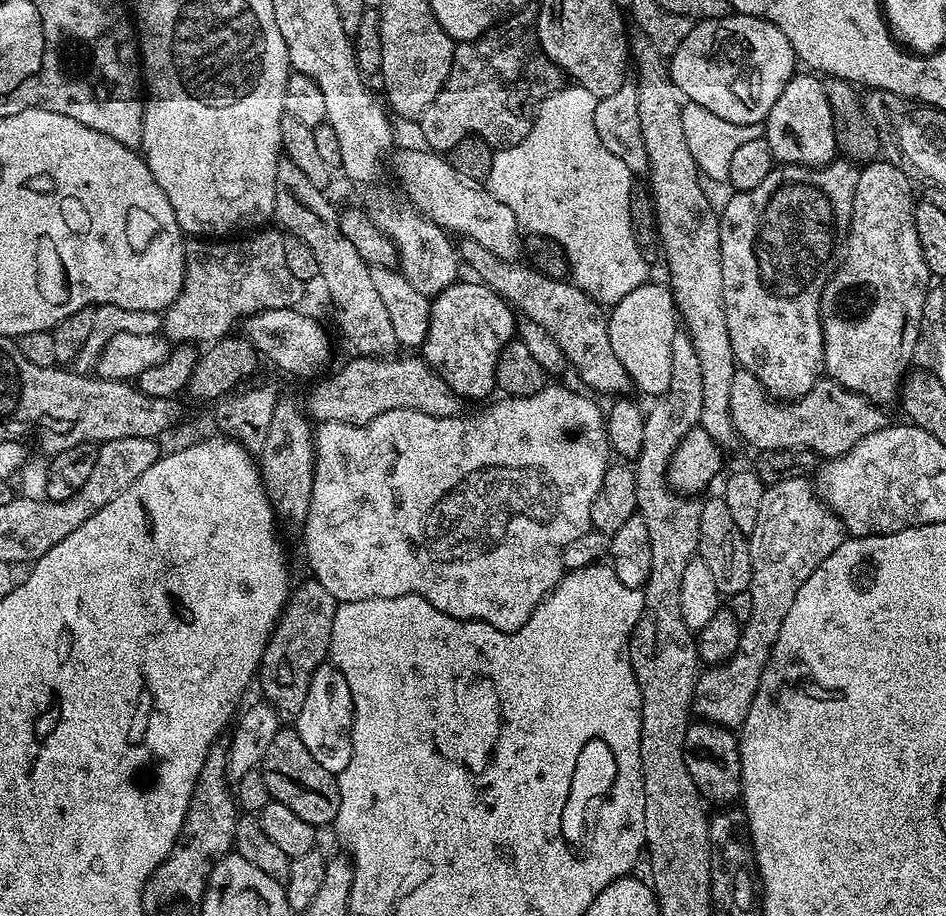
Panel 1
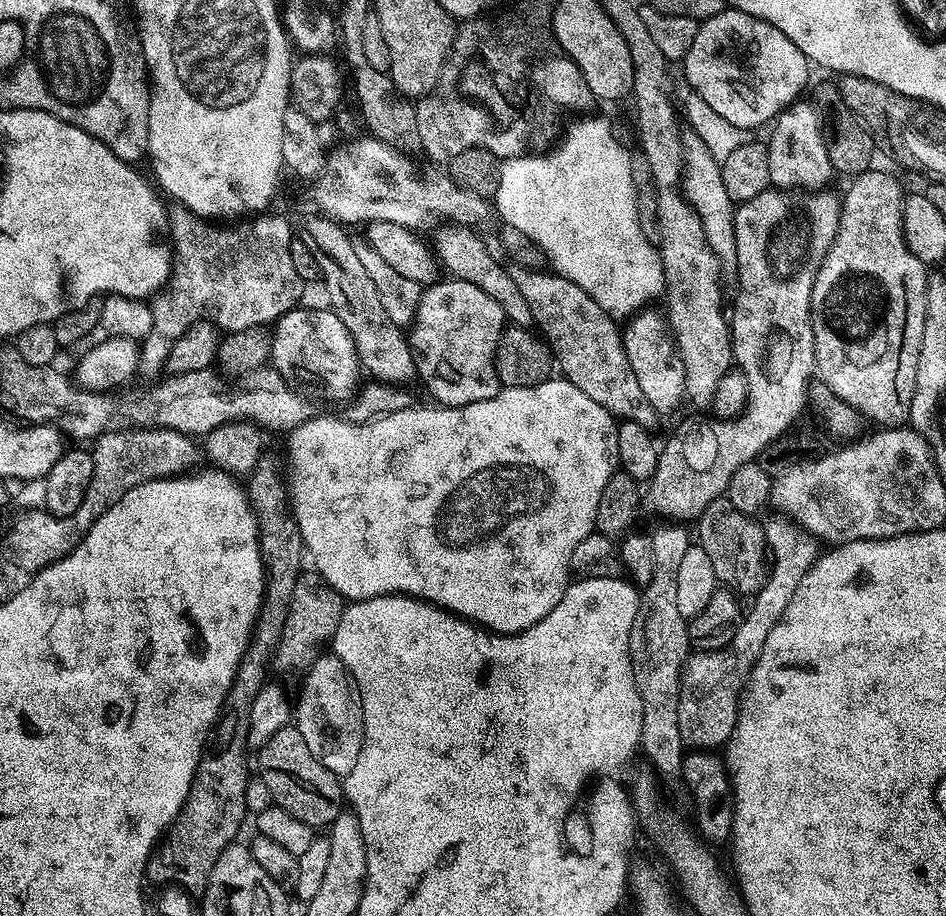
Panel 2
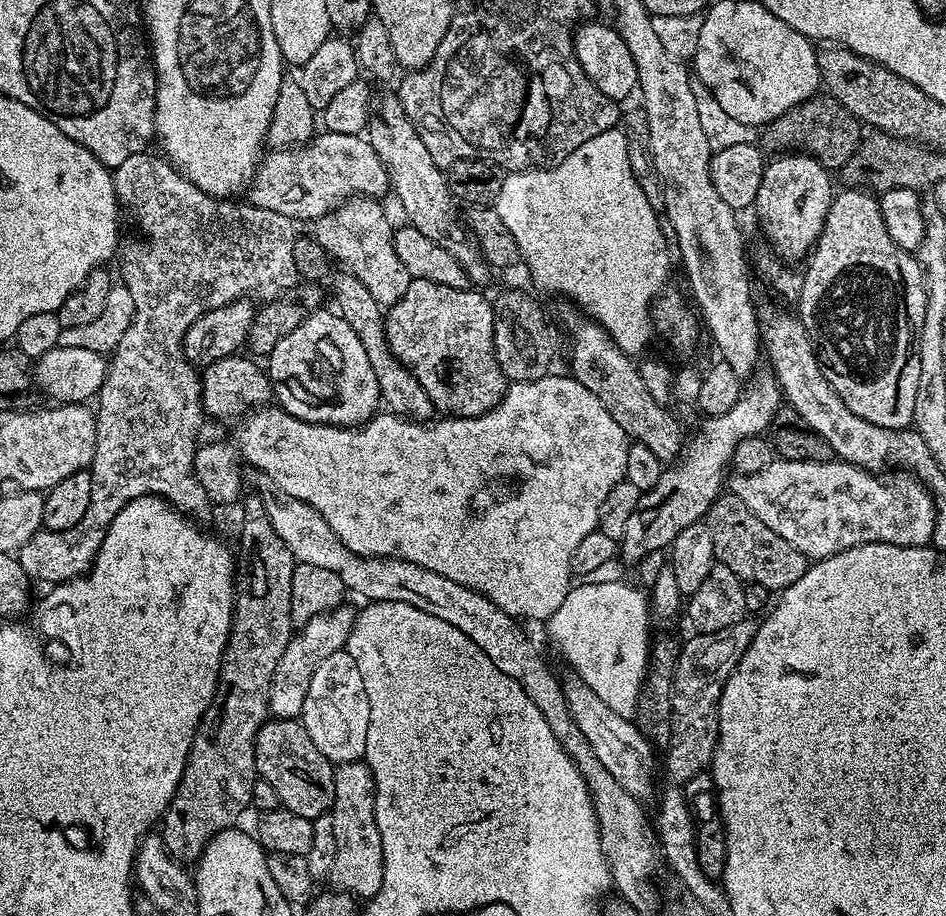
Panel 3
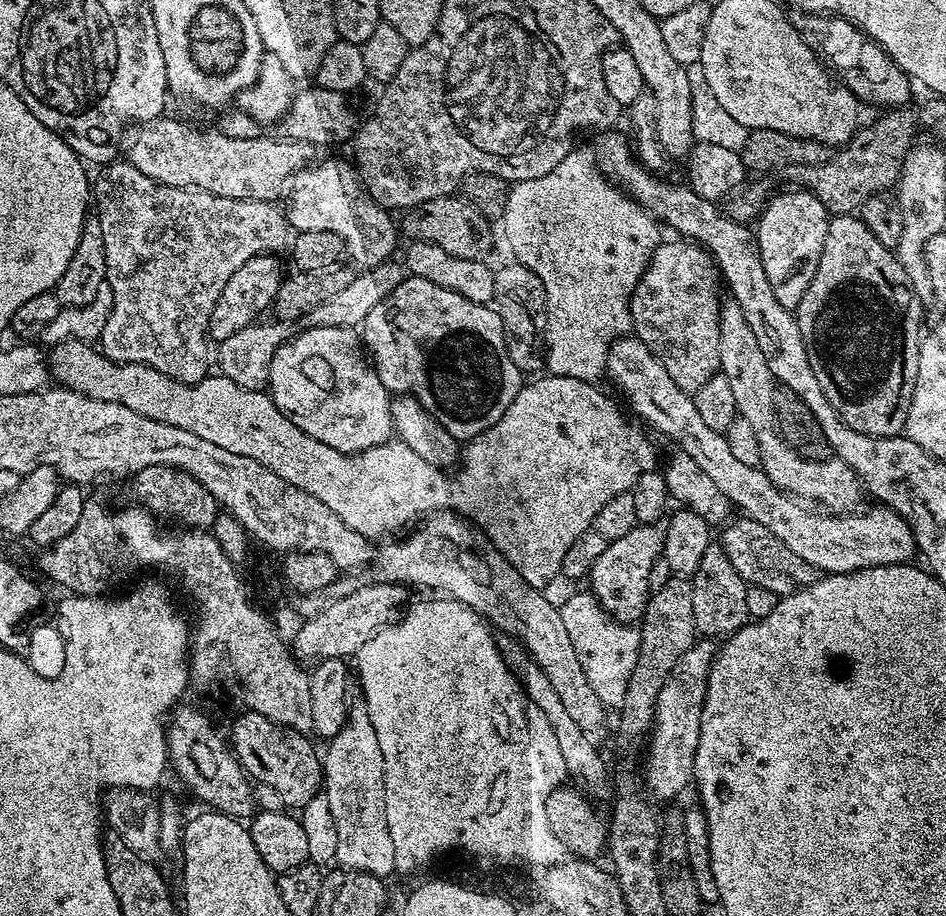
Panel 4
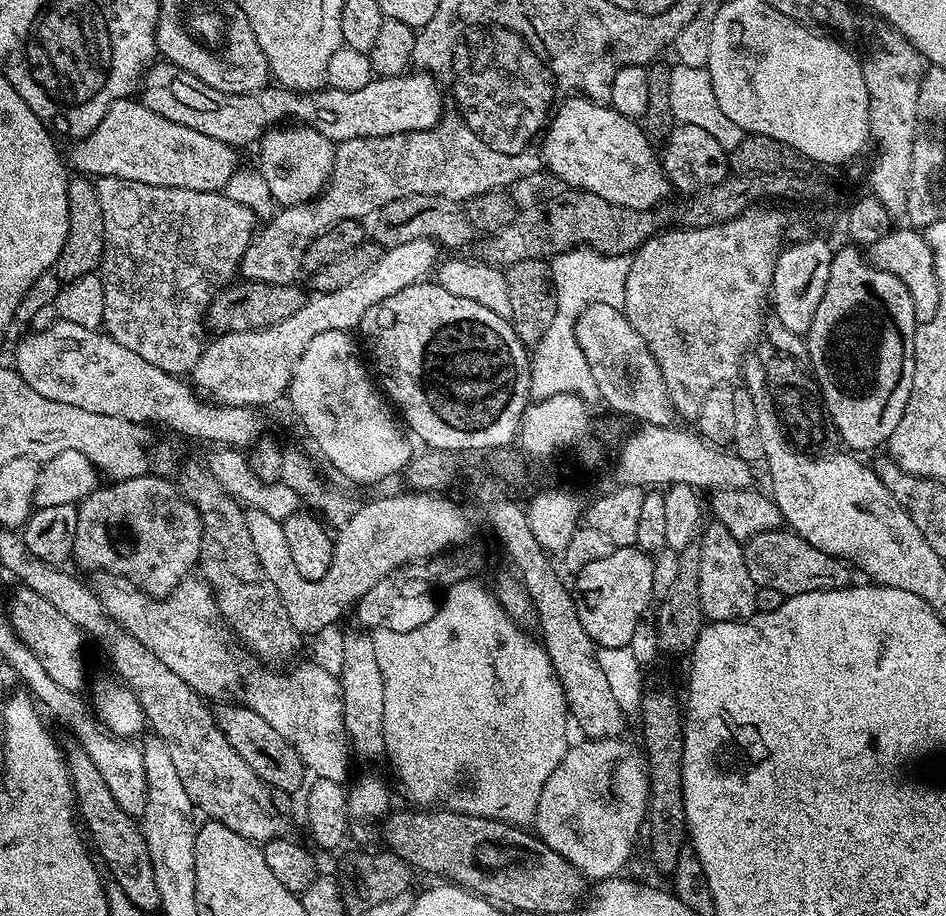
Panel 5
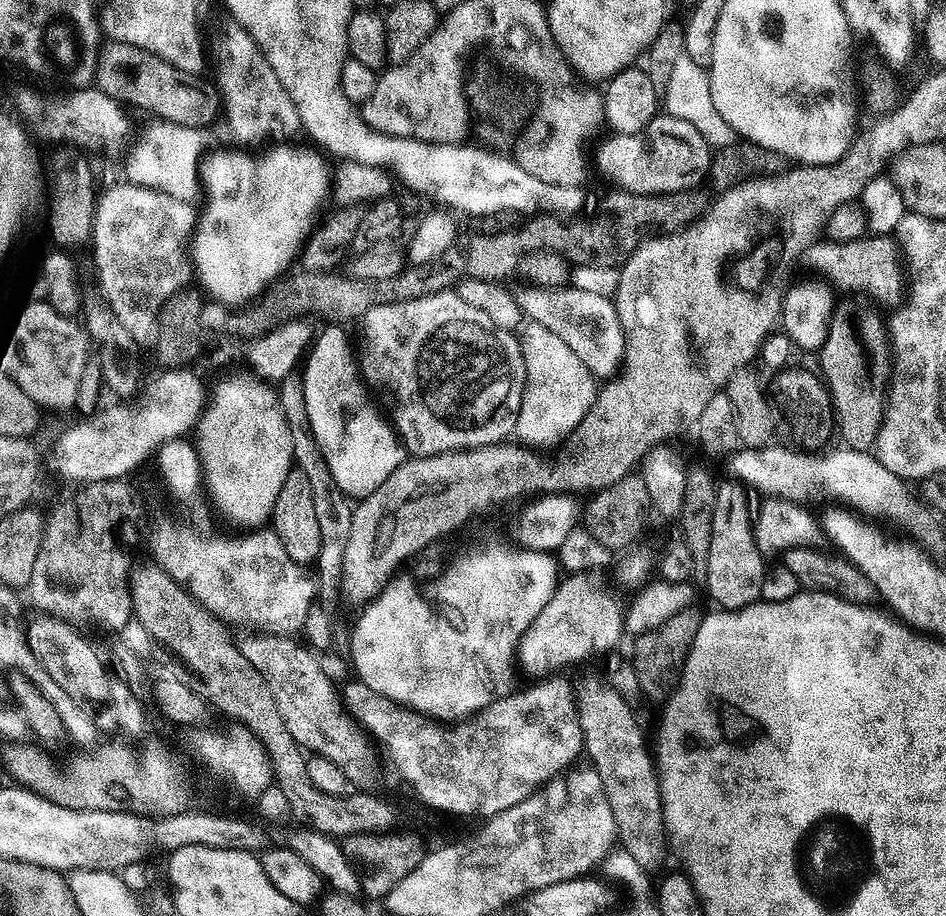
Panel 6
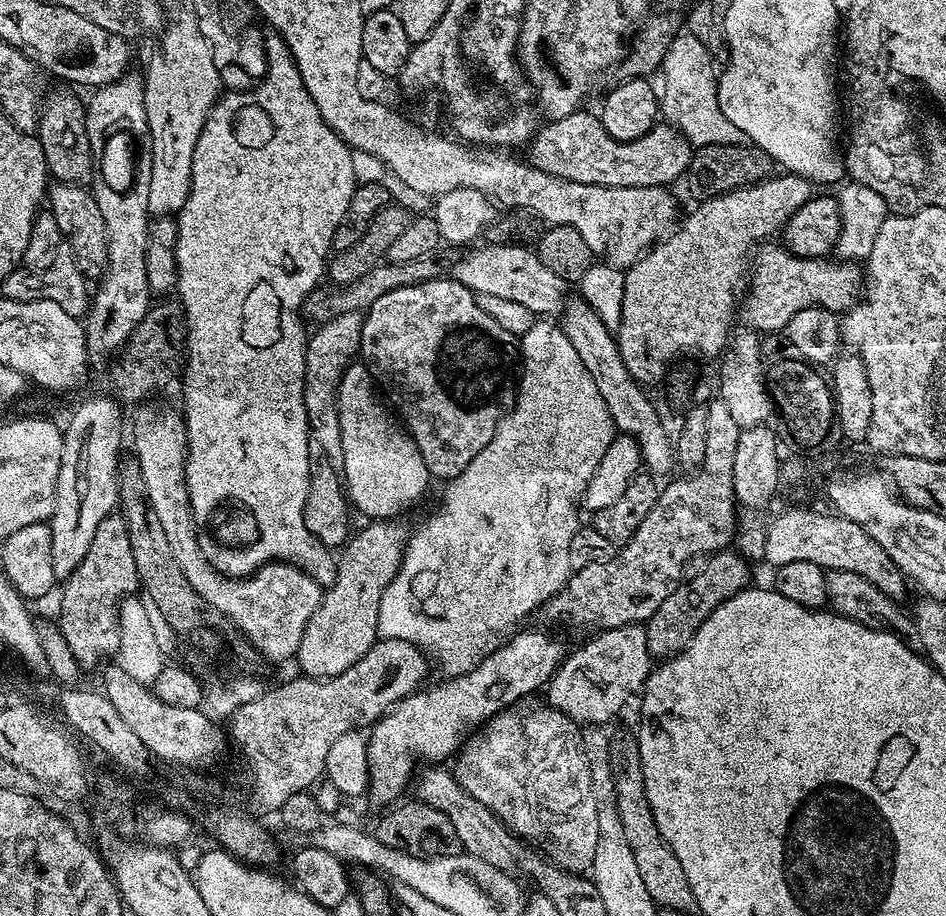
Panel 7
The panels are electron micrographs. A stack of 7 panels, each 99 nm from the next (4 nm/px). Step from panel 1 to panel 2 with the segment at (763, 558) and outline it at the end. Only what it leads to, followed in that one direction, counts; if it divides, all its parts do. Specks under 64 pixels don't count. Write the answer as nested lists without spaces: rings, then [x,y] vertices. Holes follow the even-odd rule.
[[[776,518],[765,525],[765,540],[770,551],[770,573],[760,591],[755,593],[757,602],[750,614],[742,617],[738,634],[726,647],[718,650],[696,650],[689,655],[680,675],[680,697],[678,698],[678,730],[685,745],[692,750],[720,750],[727,745],[736,725],[736,710],[740,707],[740,694],[744,681],[756,665],[756,659],[766,646],[770,630],[782,618],[798,582],[815,564],[818,556],[817,543],[806,535],[795,523]]]

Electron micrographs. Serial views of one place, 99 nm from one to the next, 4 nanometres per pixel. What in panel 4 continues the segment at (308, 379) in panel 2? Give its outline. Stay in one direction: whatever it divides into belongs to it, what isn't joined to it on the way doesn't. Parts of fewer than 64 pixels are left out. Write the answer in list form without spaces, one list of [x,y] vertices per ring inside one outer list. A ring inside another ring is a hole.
[[[338,326],[305,327],[303,331],[297,331],[280,347],[268,367],[267,387],[278,410],[282,410],[298,430],[310,434],[310,438],[318,438],[318,442],[326,442],[326,446],[334,446],[339,452],[365,452],[393,439],[390,414],[393,397],[386,386],[382,386],[382,378],[378,378],[372,367],[361,337],[353,329]]]

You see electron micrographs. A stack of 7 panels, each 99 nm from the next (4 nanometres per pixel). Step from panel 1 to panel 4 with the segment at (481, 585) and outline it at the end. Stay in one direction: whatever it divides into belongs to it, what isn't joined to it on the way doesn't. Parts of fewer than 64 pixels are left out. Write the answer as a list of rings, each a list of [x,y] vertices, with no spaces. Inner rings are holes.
[[[67,340],[65,344],[55,345],[51,352],[50,372],[55,382],[57,380],[60,383],[57,385],[74,392],[81,392],[83,396],[89,396],[91,400],[105,400],[106,402],[121,404],[130,410],[134,410],[134,414],[154,418],[154,422],[166,422],[170,426],[178,426],[182,430],[190,430],[190,434],[198,434],[198,438],[206,438],[206,442],[214,442],[214,446],[222,446],[222,450],[230,450],[230,454],[242,454],[246,458],[254,458],[254,462],[262,462],[262,466],[274,470],[274,474],[278,474],[278,478],[286,478],[286,482],[298,486],[298,490],[306,490],[306,494],[314,494],[314,498],[318,498],[318,502],[326,502],[326,506],[330,506],[330,510],[334,510],[334,514],[338,514],[338,518],[342,518],[342,522],[346,526],[350,526],[350,530],[354,530],[363,536],[376,538],[379,532],[400,532],[407,524],[410,524],[409,526],[415,525],[421,518],[427,518],[432,513],[451,509],[455,513],[459,513],[460,516],[467,517],[474,524],[480,525],[485,534],[492,540],[493,546],[508,558],[509,562],[522,574],[522,578],[526,578],[526,582],[530,582],[530,586],[538,589],[543,589],[544,584],[550,583],[555,576],[561,575],[560,567],[562,566],[562,558],[566,558],[566,550],[570,550],[570,546],[574,546],[576,539],[595,525],[598,510],[602,510],[602,506],[606,506],[606,502],[610,502],[610,498],[614,498],[623,492],[631,492],[640,475],[658,468],[656,448],[648,441],[647,434],[642,429],[635,428],[620,413],[619,406],[602,389],[596,388],[600,386],[578,378],[544,374],[533,379],[536,380],[533,384],[532,381],[525,383],[524,387],[520,389],[518,398],[514,398],[514,402],[510,402],[510,410],[506,410],[506,414],[502,418],[498,418],[498,422],[494,426],[490,426],[490,430],[478,434],[473,440],[469,440],[463,445],[462,459],[455,471],[451,473],[453,476],[448,477],[447,471],[435,468],[430,462],[426,462],[426,458],[418,458],[418,454],[414,454],[414,450],[410,450],[410,446],[406,446],[399,438],[390,439],[385,444],[379,444],[370,450],[355,454],[334,450],[334,446],[326,446],[326,442],[318,442],[318,438],[310,438],[310,434],[298,430],[298,426],[294,426],[294,422],[290,422],[290,418],[286,418],[286,414],[282,414],[282,410],[278,410],[278,406],[272,401],[272,397],[267,391],[243,388],[235,384],[230,378],[219,374],[209,374],[196,384],[183,384],[145,364],[115,364],[114,361],[104,357],[104,353],[100,351],[99,347],[83,340]]]

